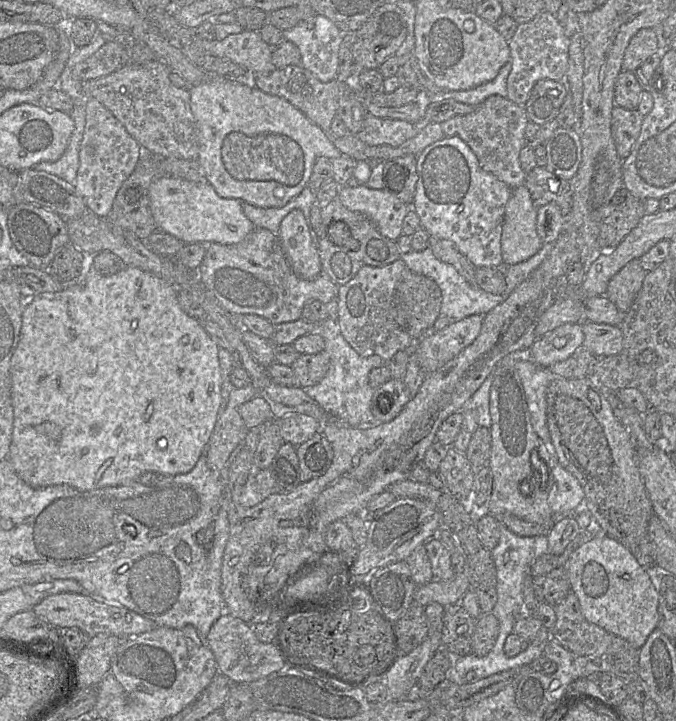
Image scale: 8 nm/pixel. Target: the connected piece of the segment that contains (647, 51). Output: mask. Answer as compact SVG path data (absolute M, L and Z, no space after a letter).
M652 28L640 29L630 40L623 57L622 71L635 70L659 51L658 39Z

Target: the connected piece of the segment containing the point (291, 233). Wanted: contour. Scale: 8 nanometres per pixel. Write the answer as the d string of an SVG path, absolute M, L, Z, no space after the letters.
M294 209L283 218L278 236L293 272L301 279L315 279L321 273L320 257L301 210Z

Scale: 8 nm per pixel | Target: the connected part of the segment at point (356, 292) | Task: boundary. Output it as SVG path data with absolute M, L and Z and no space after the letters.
M401 257L382 267L365 265L352 279L339 286L336 320L343 337L360 356L378 355L387 361L397 351L414 347L416 340L397 322L396 286L406 268Z

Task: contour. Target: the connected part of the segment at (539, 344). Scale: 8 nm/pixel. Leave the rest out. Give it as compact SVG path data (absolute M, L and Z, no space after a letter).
M582 322L565 323L537 338L526 356L540 366L550 367L568 359L584 341Z

